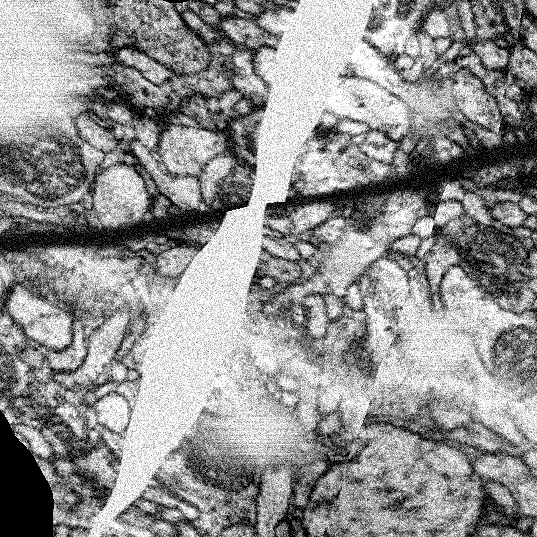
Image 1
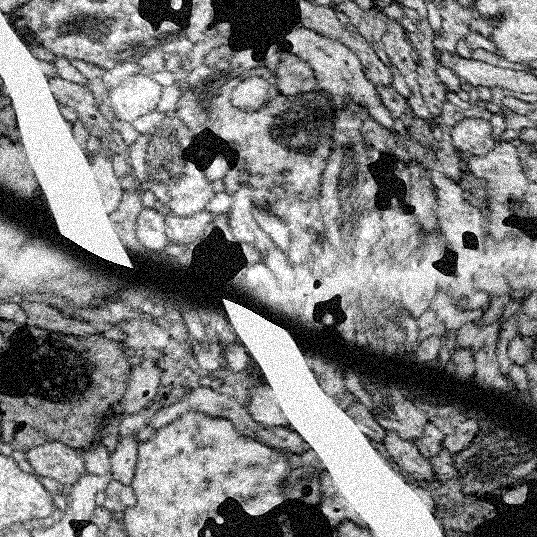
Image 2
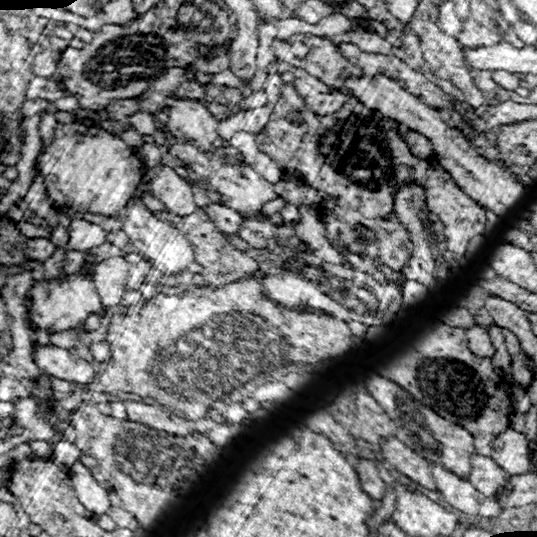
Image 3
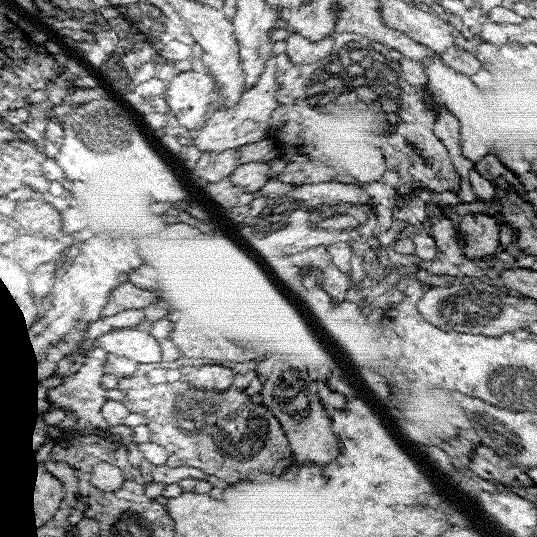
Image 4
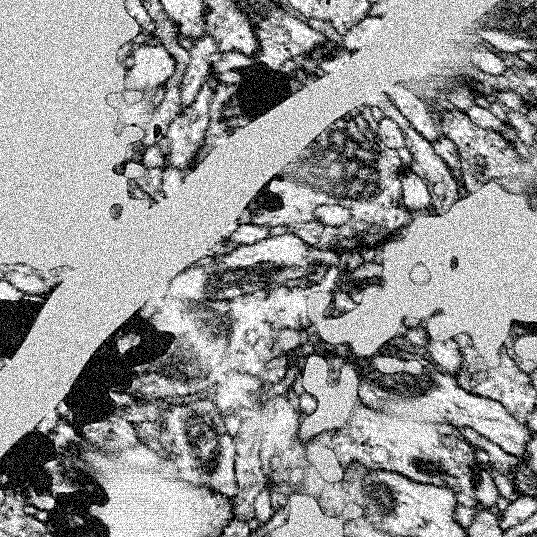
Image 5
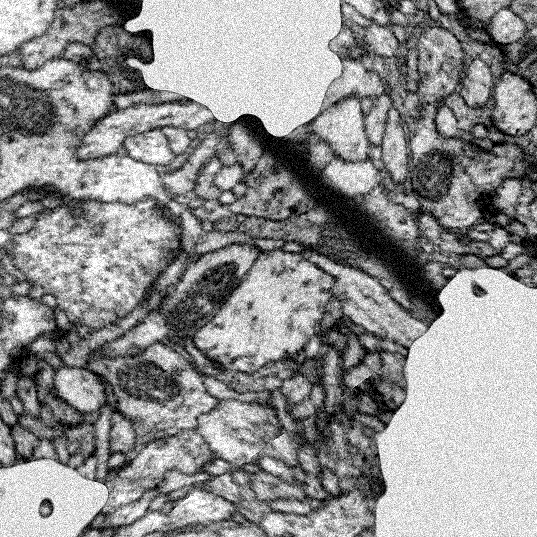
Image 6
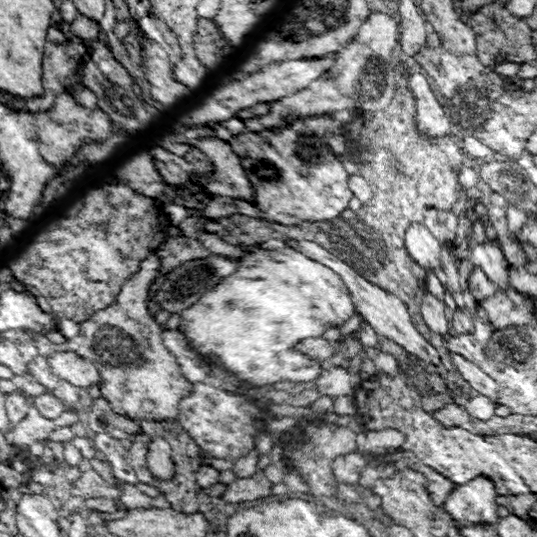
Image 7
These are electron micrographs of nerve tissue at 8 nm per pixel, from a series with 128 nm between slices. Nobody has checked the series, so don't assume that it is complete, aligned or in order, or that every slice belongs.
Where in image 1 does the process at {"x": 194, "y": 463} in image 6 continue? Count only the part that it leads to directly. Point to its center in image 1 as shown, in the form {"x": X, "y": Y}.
{"x": 225, "y": 475}

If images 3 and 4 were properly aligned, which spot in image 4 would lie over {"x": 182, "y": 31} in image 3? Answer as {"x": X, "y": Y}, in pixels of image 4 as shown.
{"x": 181, "y": 4}

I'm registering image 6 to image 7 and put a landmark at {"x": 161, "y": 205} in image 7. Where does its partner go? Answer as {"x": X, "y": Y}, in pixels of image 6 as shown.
{"x": 180, "y": 211}

